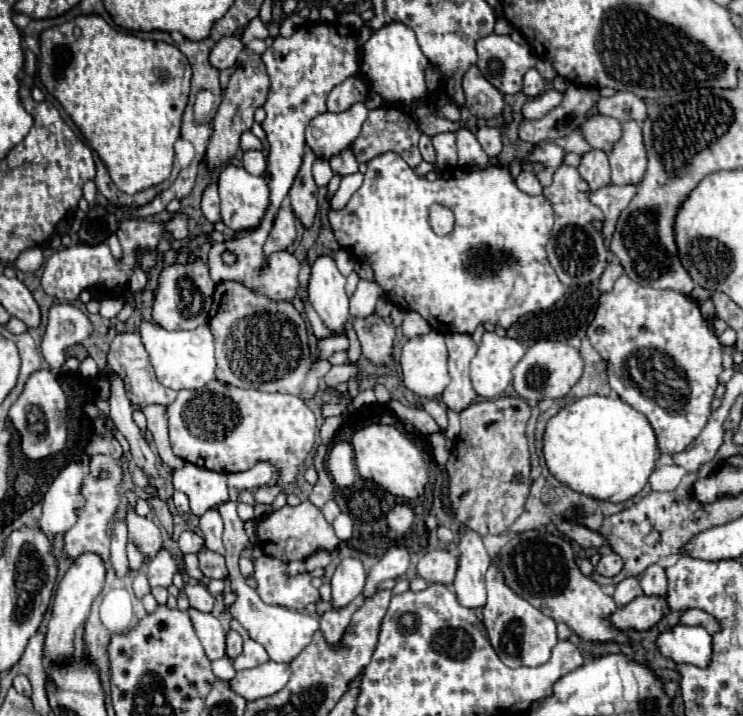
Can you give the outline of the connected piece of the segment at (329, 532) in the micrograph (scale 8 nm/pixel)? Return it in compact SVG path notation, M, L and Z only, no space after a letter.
M308 499L296 507L284 505L282 509L260 517L256 527L258 527L256 541L258 541L258 547L264 551L264 555L276 557L286 563L288 561L306 561L310 555L314 555L318 551L334 553L338 549L338 545L342 543L336 537L332 525L324 519L322 511L316 505L312 505Z

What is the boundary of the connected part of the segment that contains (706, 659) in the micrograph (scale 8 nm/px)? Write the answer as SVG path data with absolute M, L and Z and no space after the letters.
M676 625L670 631L660 633L656 643L660 653L674 663L690 663L704 669L714 657L712 635L704 627Z

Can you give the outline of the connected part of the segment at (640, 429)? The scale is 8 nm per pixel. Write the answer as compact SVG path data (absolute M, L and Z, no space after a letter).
M588 395L566 405L546 423L542 443L544 443L542 453L554 479L558 479L560 483L566 483L576 493L582 493L586 497L600 499L600 501L612 501L612 503L622 503L636 497L648 483L648 477L654 471L654 463L658 459L656 435L650 423L642 413L634 411L630 405L626 405L618 397Z

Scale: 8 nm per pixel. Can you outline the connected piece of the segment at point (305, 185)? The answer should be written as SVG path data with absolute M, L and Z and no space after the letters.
M306 149L304 163L302 163L302 167L300 167L300 171L292 183L292 189L290 189L292 209L294 209L296 217L300 217L304 227L310 227L314 223L314 217L318 211L318 203L316 203L318 187L316 187L314 177L312 177L314 159L316 159L316 155L312 153L312 149Z

